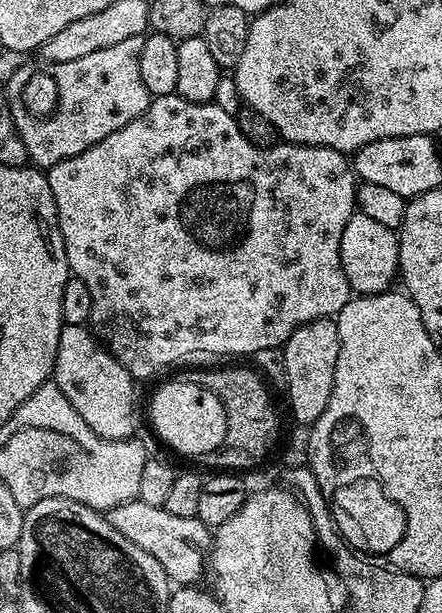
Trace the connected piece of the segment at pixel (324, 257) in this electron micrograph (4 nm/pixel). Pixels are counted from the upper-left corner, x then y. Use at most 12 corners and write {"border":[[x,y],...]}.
{"border":[[172,93],[47,170],[135,379],[351,290],[359,181]]}

